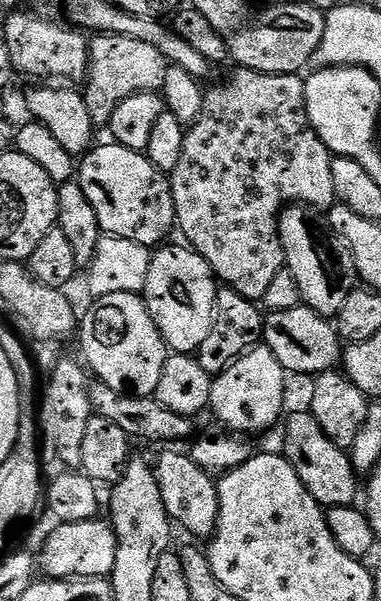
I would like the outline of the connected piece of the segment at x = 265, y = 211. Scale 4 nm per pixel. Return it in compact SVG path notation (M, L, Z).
M240 66L232 69L234 72L226 78L222 84L217 84L206 91L203 110L194 124L188 125L185 141L183 142L183 154L179 156L179 166L169 176L171 194L175 202L175 214L177 215L176 227L181 228L184 243L198 252L211 266L214 276L224 287L243 294L248 300L260 301L267 294L267 286L275 279L275 274L285 267L285 255L281 245L279 234L279 222L281 212L291 204L307 204L310 208L328 210L338 203L335 194L335 177L331 174L335 156L329 152L327 146L319 138L319 134L312 128L311 118L307 112L307 98L304 97L305 80L297 74L267 74L256 72L250 68Z

